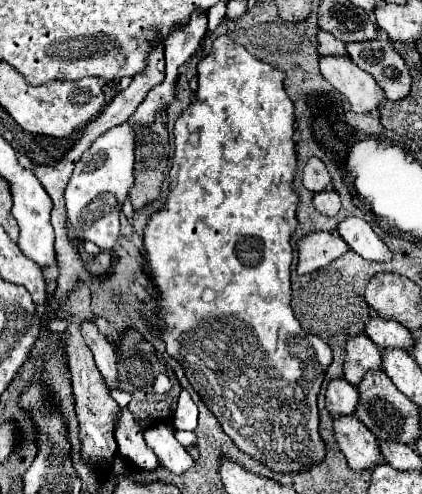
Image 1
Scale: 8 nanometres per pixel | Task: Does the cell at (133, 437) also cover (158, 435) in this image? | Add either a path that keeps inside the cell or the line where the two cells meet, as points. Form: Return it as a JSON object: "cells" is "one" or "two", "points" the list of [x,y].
{"cells":"two","points":[[144,429],[145,442],[147,443],[147,446],[157,455],[157,458],[159,459],[160,463]]}

